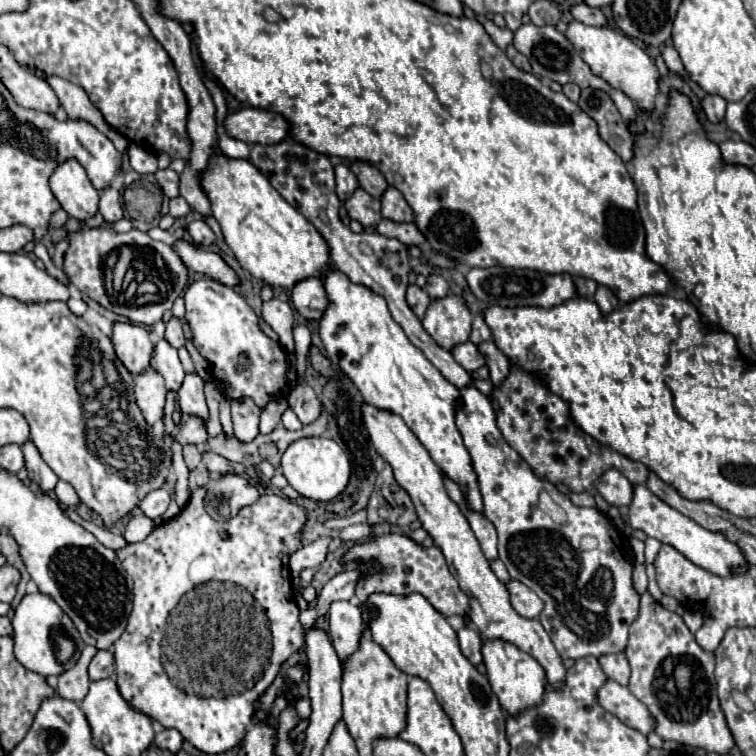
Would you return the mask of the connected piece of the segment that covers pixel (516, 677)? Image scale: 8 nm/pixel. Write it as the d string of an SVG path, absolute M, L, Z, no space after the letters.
M486 640L482 654L484 654L488 680L492 684L492 692L498 696L500 706L510 716L518 716L520 712L526 712L528 708L534 708L536 704L540 704L548 682L546 682L544 668L530 654L526 654L526 652L518 650L514 644L502 642L502 640Z

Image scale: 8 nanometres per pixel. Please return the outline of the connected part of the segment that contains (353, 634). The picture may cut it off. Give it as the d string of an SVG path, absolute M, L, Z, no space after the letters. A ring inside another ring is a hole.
M332 602L328 612L330 638L340 660L358 650L358 640L362 634L362 614L358 606L350 602Z

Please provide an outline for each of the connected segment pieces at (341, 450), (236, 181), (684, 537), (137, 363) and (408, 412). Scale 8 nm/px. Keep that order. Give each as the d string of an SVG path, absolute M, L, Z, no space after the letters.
M300 438L288 446L282 456L282 472L290 486L312 500L334 500L340 496L350 482L350 455L344 445L326 438Z
M218 156L210 162L210 168L202 174L202 188L210 198L212 214L218 220L224 240L234 252L236 260L244 270L248 270L254 278L264 280L272 288L292 290L300 280L318 278L324 280L324 272L330 268L328 244L324 244L324 236L316 232L316 228L296 210L292 208L278 192L272 188L270 180L248 160L230 160L226 156Z
M634 486L632 492L632 502L628 506L628 518L630 518L630 526L638 528L642 532L646 532L648 536L660 540L662 544L670 544L674 546L678 552L684 552L684 556L688 556L688 560L692 560L694 564L702 566L704 570L718 574L718 576L726 576L732 572L740 572L746 568L746 560L740 552L740 548L732 542L728 542L724 538L724 534L720 532L708 532L706 528L698 526L694 520L690 520L688 516L680 514L678 510L670 508L668 504L664 504L658 496L654 496L646 486Z
M126 322L114 324L112 344L116 348L116 356L132 376L138 376L150 366L154 344L142 326L132 326Z
M330 270L326 274L324 288L328 292L330 306L320 320L318 334L330 360L346 372L368 404L402 416L442 474L458 484L464 494L466 508L484 514L476 472L456 428L454 402L460 400L460 390L444 380L444 376L430 364L424 352L420 352L408 340L400 324L394 322L382 296L364 286L352 284L338 270Z

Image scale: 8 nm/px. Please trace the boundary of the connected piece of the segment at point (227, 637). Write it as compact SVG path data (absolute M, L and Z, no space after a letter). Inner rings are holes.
M198 488L196 492L192 492L190 502L186 504L186 508L176 518L156 526L148 534L148 538L144 538L142 542L126 544L124 548L116 550L118 560L122 562L124 570L134 580L134 610L128 618L126 630L114 642L116 684L120 688L120 694L136 710L148 714L152 720L158 720L164 728L176 728L198 750L202 750L206 754L222 754L222 752L238 746L244 740L246 728L252 724L252 718L254 718L254 712L256 712L254 704L264 694L262 682L274 682L274 678L278 676L282 664L292 654L296 654L296 650L300 650L304 646L304 634L302 634L302 628L300 628L300 622L298 622L298 612L300 610L298 610L298 604L294 600L294 588L292 588L288 558L290 558L292 552L296 552L300 548L300 540L296 538L296 534L302 530L302 524L306 522L306 512L288 498L282 498L282 496L276 496L276 494L264 494L254 504L242 508L236 518L230 518L226 522L216 522L206 514L202 498L204 498L204 490ZM222 530L230 534L228 542L224 542L220 538Z

